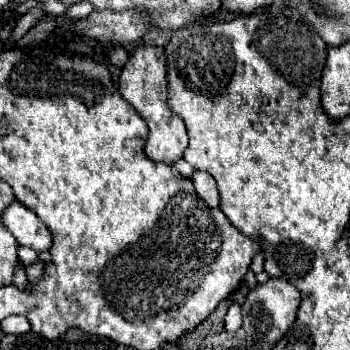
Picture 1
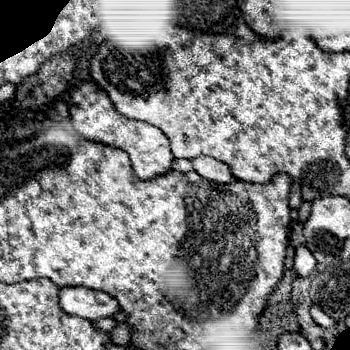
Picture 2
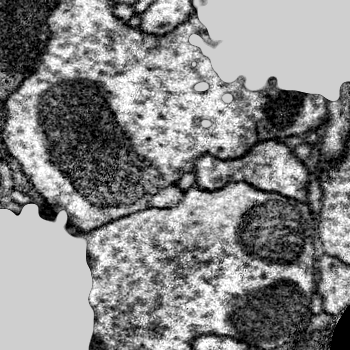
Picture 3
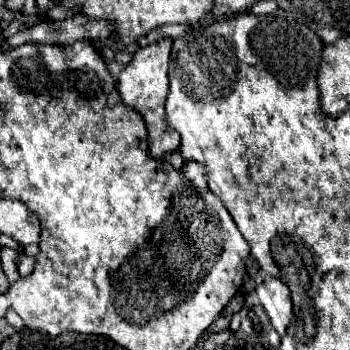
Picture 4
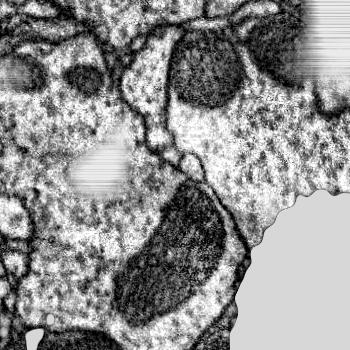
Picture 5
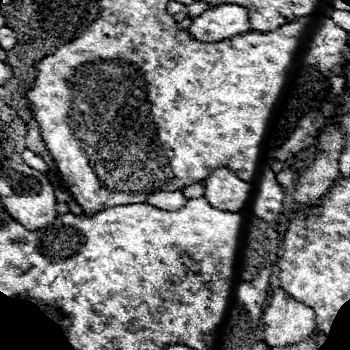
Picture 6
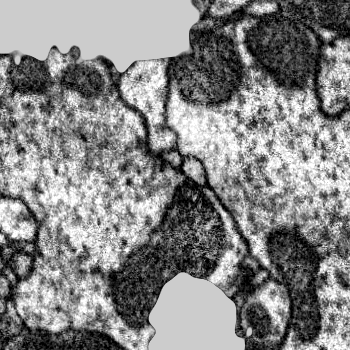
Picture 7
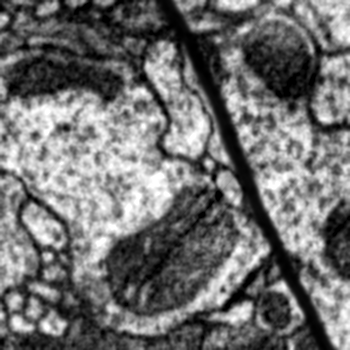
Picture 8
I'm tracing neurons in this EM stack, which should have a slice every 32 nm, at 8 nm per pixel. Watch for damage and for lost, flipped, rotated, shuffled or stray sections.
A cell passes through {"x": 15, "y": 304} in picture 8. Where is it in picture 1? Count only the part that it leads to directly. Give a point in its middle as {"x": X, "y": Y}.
{"x": 135, "y": 257}

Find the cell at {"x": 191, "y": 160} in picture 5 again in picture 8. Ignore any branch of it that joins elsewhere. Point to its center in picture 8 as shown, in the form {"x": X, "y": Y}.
{"x": 229, "y": 186}

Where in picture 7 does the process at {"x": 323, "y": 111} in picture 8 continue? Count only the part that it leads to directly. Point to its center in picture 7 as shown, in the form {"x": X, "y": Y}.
{"x": 349, "y": 74}

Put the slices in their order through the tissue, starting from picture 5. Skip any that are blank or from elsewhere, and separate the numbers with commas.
5, 7, 4, 3, 6, 1, 2, 8

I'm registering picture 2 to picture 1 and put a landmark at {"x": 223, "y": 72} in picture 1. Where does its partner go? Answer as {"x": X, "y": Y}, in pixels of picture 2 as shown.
{"x": 155, "y": 63}

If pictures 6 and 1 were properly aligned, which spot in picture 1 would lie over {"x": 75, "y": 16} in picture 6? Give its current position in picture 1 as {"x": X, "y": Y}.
{"x": 87, "y": 348}

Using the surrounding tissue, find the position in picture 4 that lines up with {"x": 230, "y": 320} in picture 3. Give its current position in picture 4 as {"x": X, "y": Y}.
{"x": 302, "y": 86}

